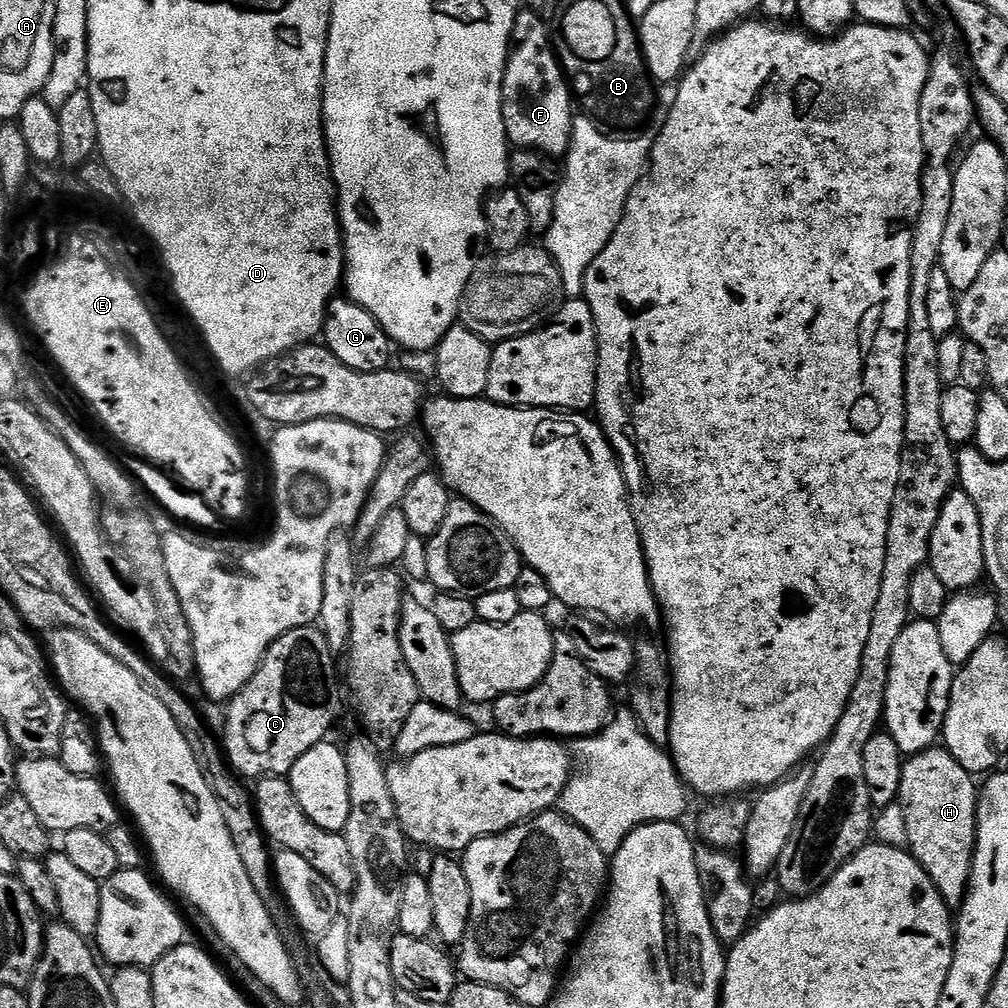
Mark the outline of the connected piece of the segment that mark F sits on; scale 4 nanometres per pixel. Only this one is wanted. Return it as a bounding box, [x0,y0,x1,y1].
[502,10,574,158]

